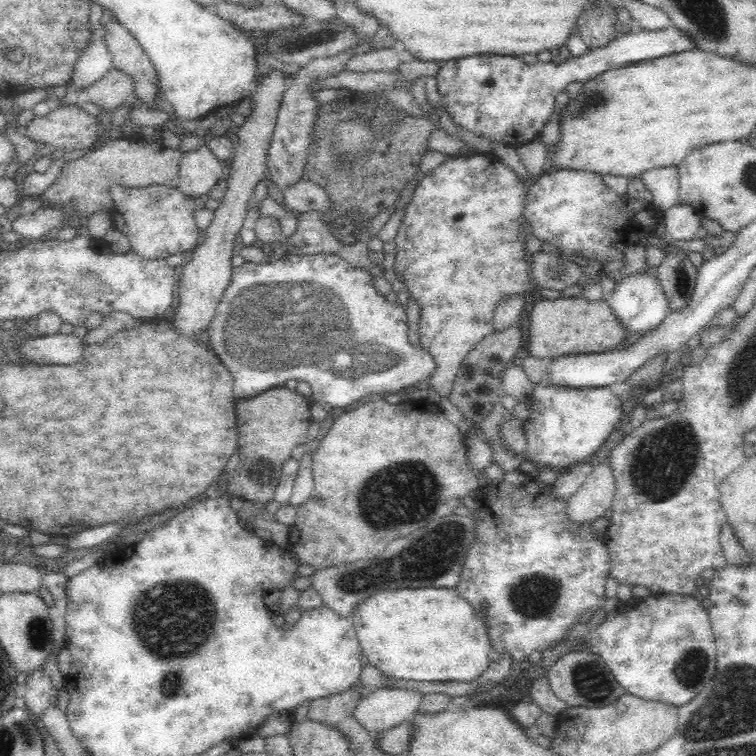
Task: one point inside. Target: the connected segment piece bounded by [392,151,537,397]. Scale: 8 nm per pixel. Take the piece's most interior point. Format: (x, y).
(459, 247)

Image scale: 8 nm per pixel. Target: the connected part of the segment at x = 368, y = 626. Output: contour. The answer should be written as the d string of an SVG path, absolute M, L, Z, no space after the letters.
M429 587L379 591L356 606L350 619L363 656L382 673L395 679L474 682L494 661L495 652L490 645L484 619L454 589Z

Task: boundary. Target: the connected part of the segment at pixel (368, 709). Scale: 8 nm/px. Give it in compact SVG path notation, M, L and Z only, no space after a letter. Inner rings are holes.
M386 686L377 691L367 693L362 700L356 704L354 717L371 735L384 731L390 727L399 725L401 722L409 720L416 712L422 702L423 695L416 690L387 688Z

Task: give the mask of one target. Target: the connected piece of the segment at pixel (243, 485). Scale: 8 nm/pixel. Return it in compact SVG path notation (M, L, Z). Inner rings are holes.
M284 385L252 398L234 399L240 462L230 474L228 496L252 501L258 507L274 499L284 462L291 458L295 446L308 441L308 426L313 420L310 407L305 396Z

